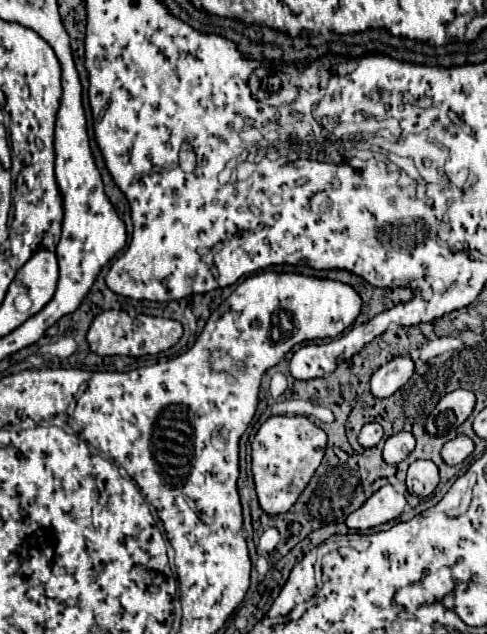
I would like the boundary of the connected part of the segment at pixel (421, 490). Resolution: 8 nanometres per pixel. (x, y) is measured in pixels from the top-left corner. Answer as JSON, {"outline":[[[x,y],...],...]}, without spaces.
{"outline":[[[414,461],[408,467],[406,487],[408,493],[418,497],[428,497],[438,485],[438,467],[432,461]]]}

